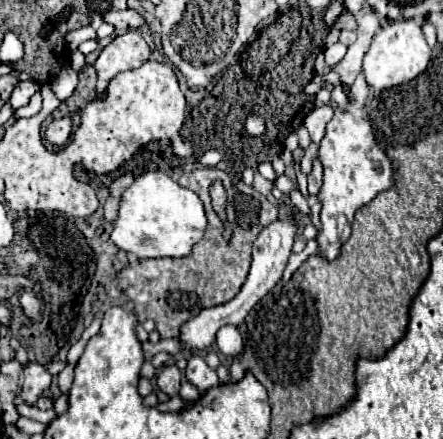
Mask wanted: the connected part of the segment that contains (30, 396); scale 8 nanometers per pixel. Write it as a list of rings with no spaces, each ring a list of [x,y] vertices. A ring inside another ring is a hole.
[[[29,363],[25,365],[21,377],[19,377],[19,395],[27,405],[35,405],[43,389],[51,385],[51,373],[41,363]]]

